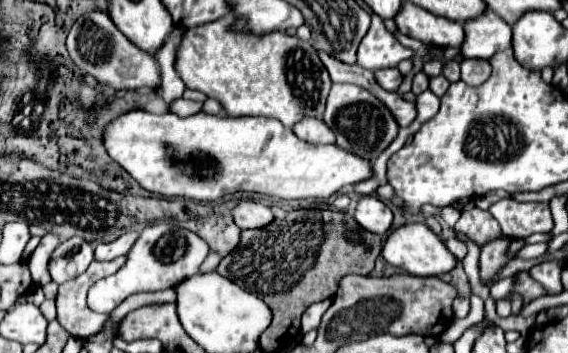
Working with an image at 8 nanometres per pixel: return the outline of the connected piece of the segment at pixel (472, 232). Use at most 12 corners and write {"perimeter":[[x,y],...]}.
{"perimeter":[[470,208],[454,230],[478,246],[498,236],[498,220],[488,210]]}

